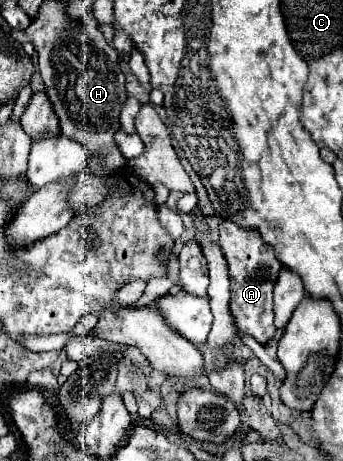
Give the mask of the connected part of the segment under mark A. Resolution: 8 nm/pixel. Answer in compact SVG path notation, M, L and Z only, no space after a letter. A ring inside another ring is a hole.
M233 220L219 224L219 244L227 254L229 276L231 276L231 314L237 320L237 328L253 336L259 344L267 344L275 336L275 314L273 314L273 286L281 270L281 262L275 256L271 244L267 244L257 230L241 228Z

